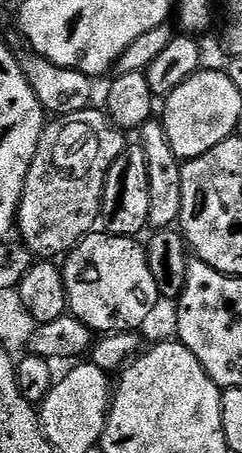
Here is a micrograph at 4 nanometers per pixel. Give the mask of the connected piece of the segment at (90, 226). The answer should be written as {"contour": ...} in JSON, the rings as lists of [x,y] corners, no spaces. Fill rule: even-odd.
{"contour":[[[91,106],[76,114],[51,119],[51,124],[49,121],[40,134],[36,158],[32,158],[28,178],[24,182],[16,221],[17,235],[22,235],[21,243],[29,248],[35,257],[65,257],[85,236],[89,236],[99,227],[106,175],[116,162],[116,158],[120,158],[126,151],[128,141],[127,133],[116,127],[101,107],[98,108]]]}

